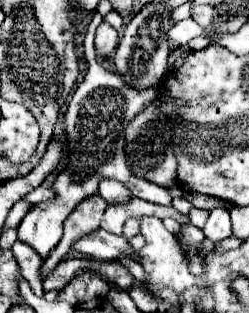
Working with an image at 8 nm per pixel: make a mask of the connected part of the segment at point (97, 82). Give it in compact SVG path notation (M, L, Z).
M92 27L86 29L86 35L84 35L84 57L88 61L88 71L86 71L86 77L84 81L76 87L74 95L72 95L72 101L68 105L68 111L66 111L66 133L68 133L68 161L70 165L66 167L64 173L60 173L56 177L56 181L52 183L52 189L58 193L56 199L52 201L44 201L44 203L38 203L36 207L32 207L28 211L28 215L22 219L22 223L18 225L18 239L26 245L30 245L42 259L46 259L46 255L58 245L60 237L62 237L62 223L64 219L72 213L72 209L86 197L90 197L92 193L98 191L98 183L102 177L114 177L116 181L120 181L127 186L134 194L135 197L150 201L152 203L158 203L158 205L172 205L172 197L168 193L166 187L158 187L156 183L150 183L150 181L144 181L144 179L138 179L130 173L128 169L128 163L126 163L126 155L124 155L124 129L126 125L144 109L146 103L154 101L158 97L158 89L156 87L150 87L146 91L136 91L132 87L128 87L120 75L116 73L110 73L106 71L98 61L96 61L96 49L94 49L94 31Z

